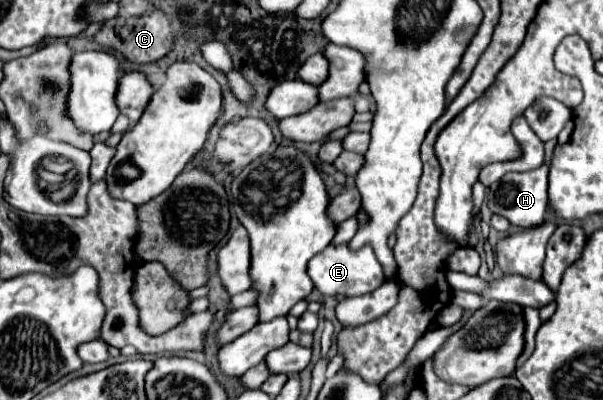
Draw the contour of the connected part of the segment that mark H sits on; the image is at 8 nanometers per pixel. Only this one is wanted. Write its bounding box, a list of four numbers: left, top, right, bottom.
[488,164,550,228]

